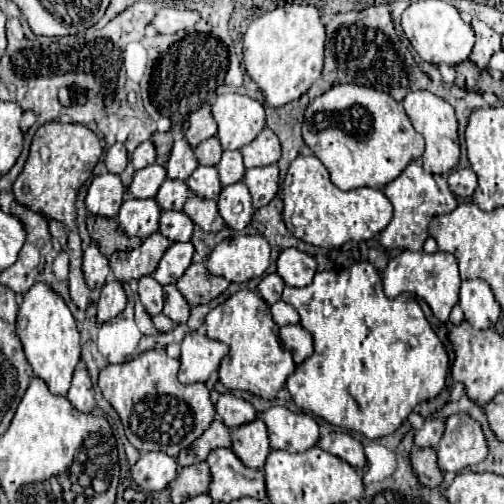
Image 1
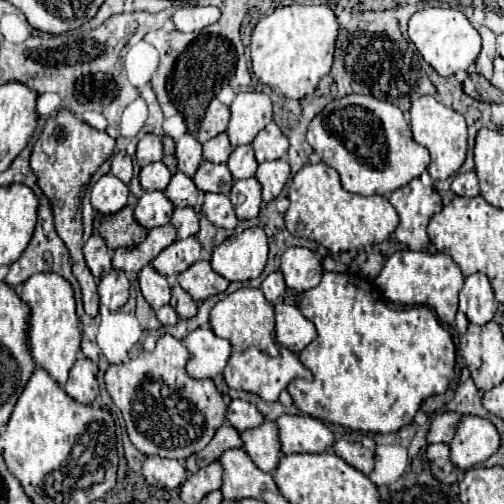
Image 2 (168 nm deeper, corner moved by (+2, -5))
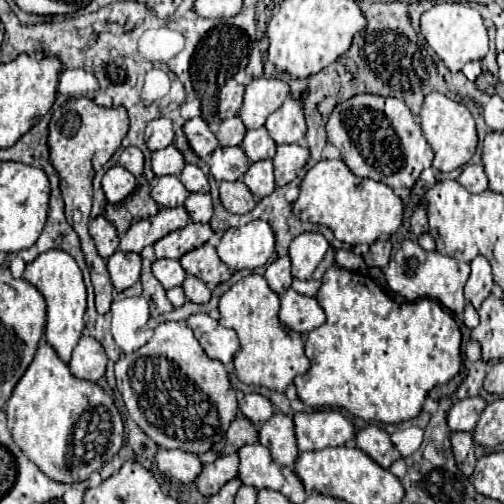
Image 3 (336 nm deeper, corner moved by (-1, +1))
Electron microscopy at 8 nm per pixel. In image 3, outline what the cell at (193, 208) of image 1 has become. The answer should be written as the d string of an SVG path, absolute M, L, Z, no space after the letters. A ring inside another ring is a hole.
M237 179L237 181L221 181L219 197L221 197L221 203L223 203L223 207L227 211L239 213L239 215L249 213L257 205L255 195L247 189L247 185L243 185L241 179Z

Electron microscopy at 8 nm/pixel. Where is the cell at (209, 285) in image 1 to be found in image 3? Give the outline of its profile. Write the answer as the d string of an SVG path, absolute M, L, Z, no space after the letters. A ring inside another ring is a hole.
M209 243L201 245L199 249L191 249L189 253L185 253L181 257L181 265L189 275L199 277L209 287L215 287L221 281L227 281L231 277L229 267L217 257L215 247L211 247Z

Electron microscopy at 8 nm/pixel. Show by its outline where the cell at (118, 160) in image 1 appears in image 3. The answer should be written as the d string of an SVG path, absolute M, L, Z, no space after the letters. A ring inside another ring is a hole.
M133 145L127 147L127 149L123 149L123 153L119 157L119 165L123 165L135 177L139 177L143 173L143 163L145 163L143 153L137 147L133 147Z

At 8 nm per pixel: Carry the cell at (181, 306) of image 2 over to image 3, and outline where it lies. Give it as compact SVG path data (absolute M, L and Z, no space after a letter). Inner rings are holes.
M187 275L187 279L183 281L183 291L193 303L207 303L211 299L211 289L193 275Z

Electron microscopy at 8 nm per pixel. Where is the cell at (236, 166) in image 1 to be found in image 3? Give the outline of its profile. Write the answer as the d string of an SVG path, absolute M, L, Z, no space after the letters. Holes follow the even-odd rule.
M265 127L249 129L243 143L241 143L241 147L243 147L243 151L245 151L245 155L249 157L251 163L273 157L275 149L277 149L275 141L271 141L271 135L267 133Z

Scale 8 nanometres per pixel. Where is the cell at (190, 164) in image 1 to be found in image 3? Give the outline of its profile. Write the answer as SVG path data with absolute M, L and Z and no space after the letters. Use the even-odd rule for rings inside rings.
M201 117L189 119L189 121L183 125L183 131L185 131L187 139L189 139L191 149L193 149L201 159L205 159L207 155L211 155L211 153L215 151L215 147L219 145L215 133L209 129L207 121L203 121Z

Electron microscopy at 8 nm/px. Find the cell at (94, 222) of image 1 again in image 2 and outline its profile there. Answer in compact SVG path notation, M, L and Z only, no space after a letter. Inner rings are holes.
M130 205L114 215L96 215L94 231L106 241L106 247L112 251L120 247L132 249L146 239L146 229L134 221Z

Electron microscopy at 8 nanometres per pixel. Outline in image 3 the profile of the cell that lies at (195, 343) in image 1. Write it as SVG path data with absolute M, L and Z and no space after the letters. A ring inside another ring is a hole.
M195 313L187 319L187 325L193 329L197 341L203 345L205 353L211 359L221 361L223 365L231 363L233 355L241 349L239 337L233 329L221 327L215 319L211 319L207 313Z

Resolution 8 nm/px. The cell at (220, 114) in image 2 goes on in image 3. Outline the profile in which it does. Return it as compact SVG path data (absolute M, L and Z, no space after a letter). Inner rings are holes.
M229 79L223 87L221 87L221 95L219 95L219 119L229 119L235 117L241 109L243 103L243 93L245 93L245 85L239 85L235 79Z

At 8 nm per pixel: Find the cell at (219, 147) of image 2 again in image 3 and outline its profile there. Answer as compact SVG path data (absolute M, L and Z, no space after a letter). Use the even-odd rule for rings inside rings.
M235 115L235 117L227 119L227 121L221 121L221 127L219 127L219 131L215 135L219 139L219 145L227 147L227 145L241 145L245 133L247 133L247 127L243 125L241 117Z

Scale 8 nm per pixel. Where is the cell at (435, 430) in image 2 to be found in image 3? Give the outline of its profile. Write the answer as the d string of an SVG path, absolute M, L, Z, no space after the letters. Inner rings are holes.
M467 397L457 401L447 415L451 431L473 431L479 421L479 413L483 413L485 407L487 401L483 397Z

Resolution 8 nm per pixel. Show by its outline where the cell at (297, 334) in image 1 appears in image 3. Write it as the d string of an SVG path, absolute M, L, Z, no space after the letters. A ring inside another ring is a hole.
M287 289L281 295L281 311L279 311L281 323L297 333L309 333L311 329L323 325L325 313L319 305L317 297L301 295L295 289Z

